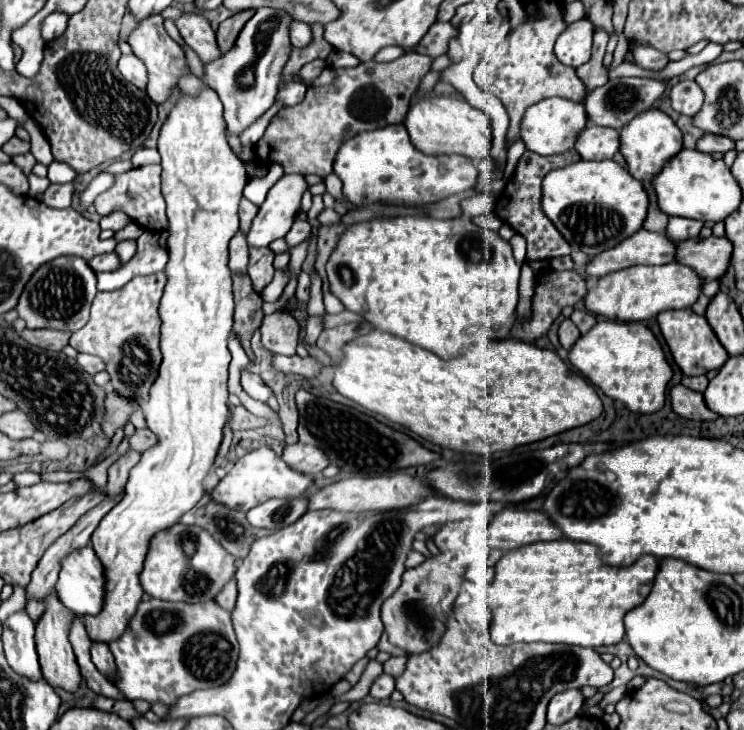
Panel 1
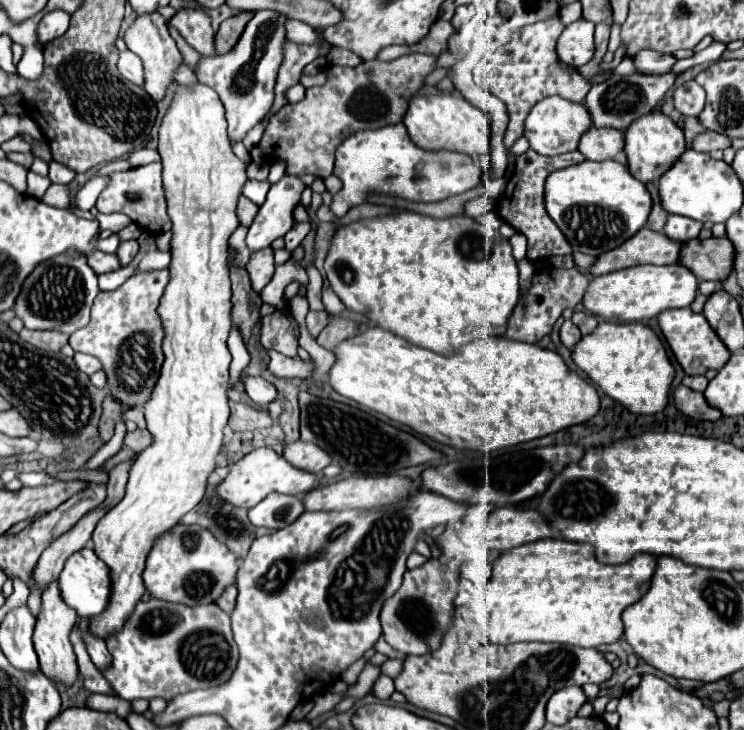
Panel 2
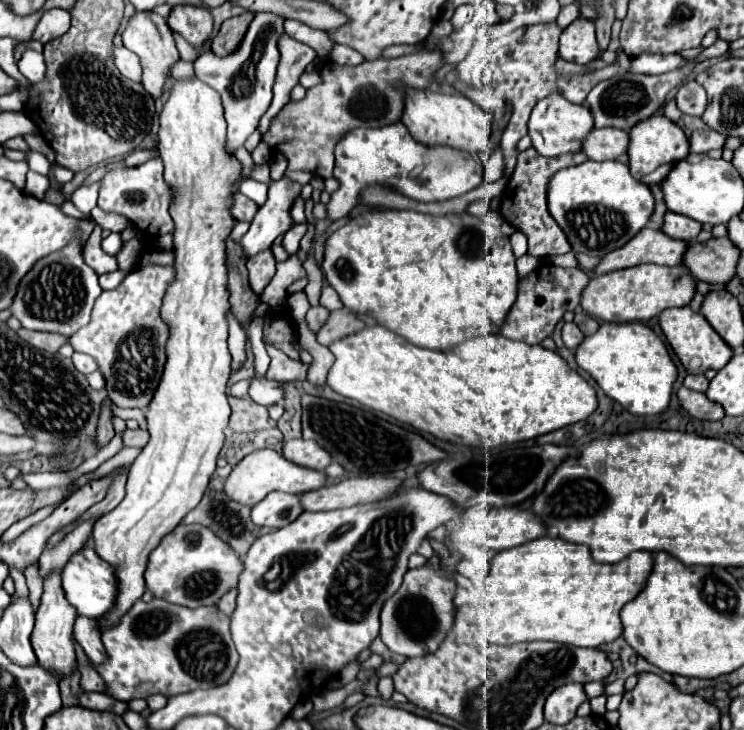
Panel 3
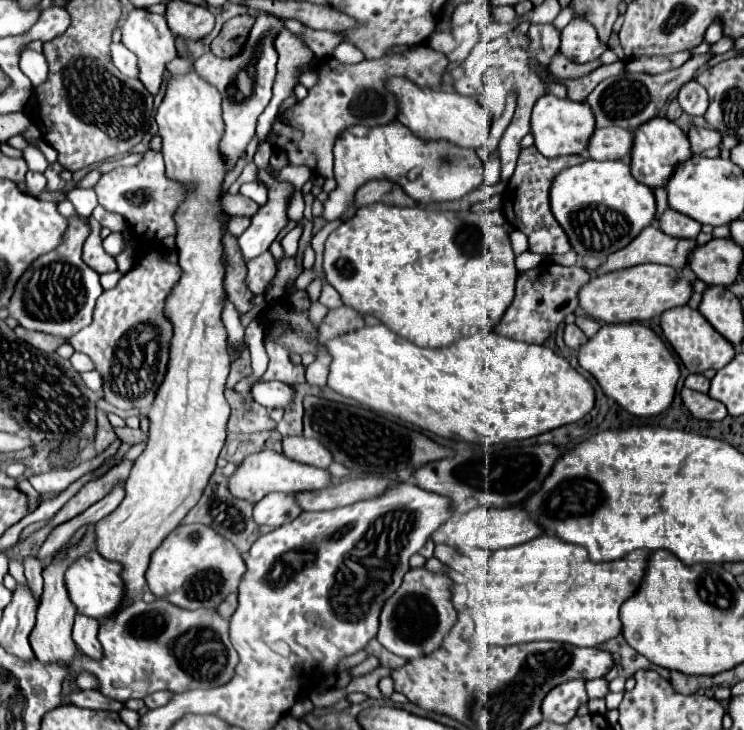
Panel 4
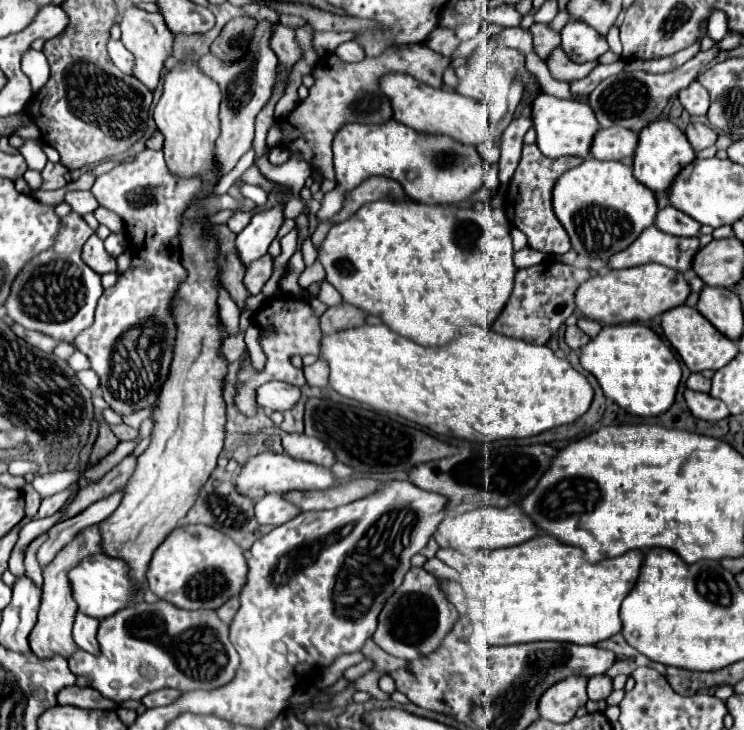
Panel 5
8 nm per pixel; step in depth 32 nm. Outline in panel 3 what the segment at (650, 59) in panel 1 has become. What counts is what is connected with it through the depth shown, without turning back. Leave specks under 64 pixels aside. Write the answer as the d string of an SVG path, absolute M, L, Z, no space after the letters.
M640 54L636 60L632 60L632 72L642 74L664 74L674 68L678 68L686 58L680 54Z

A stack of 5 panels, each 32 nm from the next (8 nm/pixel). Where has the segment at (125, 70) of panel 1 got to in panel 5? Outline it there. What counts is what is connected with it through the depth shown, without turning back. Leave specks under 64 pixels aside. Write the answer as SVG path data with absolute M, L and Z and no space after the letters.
M120 40L108 42L108 56L124 74L132 74L132 62L134 62L132 54L124 48L124 44Z

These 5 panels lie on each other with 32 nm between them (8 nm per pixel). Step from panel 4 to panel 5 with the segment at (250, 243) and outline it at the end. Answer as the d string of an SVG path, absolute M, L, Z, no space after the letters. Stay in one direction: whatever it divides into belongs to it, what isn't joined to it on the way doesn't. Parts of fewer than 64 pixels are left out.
M278 204L252 216L250 224L236 236L236 250L246 268L268 252L268 246L276 238L282 220L282 204Z

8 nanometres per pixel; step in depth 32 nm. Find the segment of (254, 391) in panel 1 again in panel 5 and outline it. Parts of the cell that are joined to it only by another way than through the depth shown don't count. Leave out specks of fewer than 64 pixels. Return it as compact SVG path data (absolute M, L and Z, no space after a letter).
M268 382L260 386L256 394L258 394L258 404L266 412L282 412L282 414L292 410L302 398L302 392L298 386L284 384L284 382Z

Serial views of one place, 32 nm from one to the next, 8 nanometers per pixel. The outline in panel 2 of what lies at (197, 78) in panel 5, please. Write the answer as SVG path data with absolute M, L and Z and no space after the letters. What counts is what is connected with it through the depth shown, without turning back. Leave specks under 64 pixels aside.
M198 82L192 84L192 86L180 86L180 84L178 84L178 88L176 88L176 92L174 92L174 96L172 96L172 102L170 102L170 106L168 106L168 110L166 110L166 114L164 114L164 118L162 118L162 124L160 124L158 152L160 152L160 156L162 156L162 166L164 166L162 178L164 178L164 188L166 188L166 194L168 194L168 216L170 216L170 220L172 220L172 242L170 242L170 244L172 244L172 250L170 250L170 252L172 252L172 262L170 262L170 274L172 274L172 278L170 278L170 282L168 282L168 286L166 286L166 292L164 292L164 296L162 296L162 300L160 300L160 308L158 308L158 314L160 314L160 318L162 318L162 322L164 322L164 332L166 332L164 346L162 346L166 360L164 360L164 364L162 364L162 372L160 372L160 378L158 378L158 382L156 382L156 386L154 386L154 390L152 390L152 396L150 396L150 400L144 404L144 414L146 414L146 422L148 422L148 432L152 434L154 440L152 440L152 444L150 444L146 450L142 450L142 452L138 454L136 462L132 464L132 468L130 468L130 478L128 478L128 484L126 484L126 496L122 498L122 502L120 502L116 508L108 510L108 512L100 518L100 522L98 522L96 528L94 528L94 536L92 536L94 550L96 550L98 558L104 560L104 562L108 564L110 572L112 572L112 598L110 598L110 604L108 604L108 608L106 608L104 614L92 618L92 632L94 632L96 636L100 636L100 638L106 638L108 634L120 630L120 626L124 624L124 620L128 618L128 614L132 614L136 602L138 602L138 600L142 598L142 594L146 592L144 580L142 580L142 572L144 572L144 568L146 568L146 556L150 554L150 550L152 550L152 546L156 544L156 540L158 540L162 534L170 532L170 530L182 520L182 516L184 516L186 512L190 512L192 508L196 508L198 502L202 500L202 496L204 496L204 492L206 492L206 480L208 480L208 476L210 476L210 474L214 472L214 468L216 468L216 456L218 456L218 452L220 452L220 448L222 448L224 426L228 424L228 416L230 416L230 406L228 406L228 378L230 378L230 376L228 376L228 366L230 366L230 352L228 352L226 340L228 340L230 324L232 324L232 320L230 320L230 308L232 308L232 304L230 304L230 278L228 278L228 238L230 238L230 234L236 230L236 226L240 224L238 218L236 218L236 214L234 214L234 210L236 210L236 202L238 202L242 184L244 184L248 178L246 178L246 166L234 156L234 152L232 152L232 148L230 148L228 136L226 136L224 106L222 106L218 94L216 94L212 88L208 88L206 84L198 84Z

